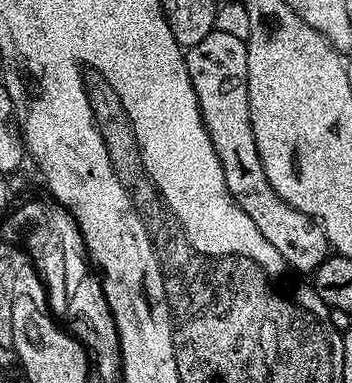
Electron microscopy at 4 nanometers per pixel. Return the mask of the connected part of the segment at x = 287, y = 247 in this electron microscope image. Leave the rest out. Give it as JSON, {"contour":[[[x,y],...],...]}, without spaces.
{"contour":[[[215,29],[198,44],[187,47],[184,63],[190,72],[192,87],[210,144],[218,154],[222,164],[222,176],[226,176],[226,188],[230,196],[258,224],[258,232],[278,248],[284,261],[293,271],[311,275],[324,259],[329,257],[330,247],[322,228],[302,212],[290,208],[266,180],[258,148],[254,144],[254,132],[250,124],[248,107],[248,73],[246,72],[247,41],[238,36],[229,36],[226,32]]]}

